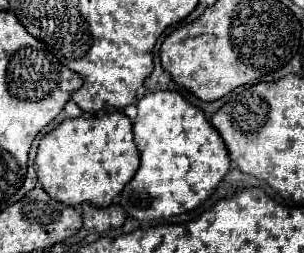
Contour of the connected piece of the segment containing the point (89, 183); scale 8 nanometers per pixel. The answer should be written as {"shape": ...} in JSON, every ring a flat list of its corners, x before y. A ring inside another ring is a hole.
{"shape":[[107,113,103,117,65,119,39,141,35,171,53,199,77,207,89,203,93,207,109,207,123,187,139,169,139,151,133,139,133,123,121,113]]}

